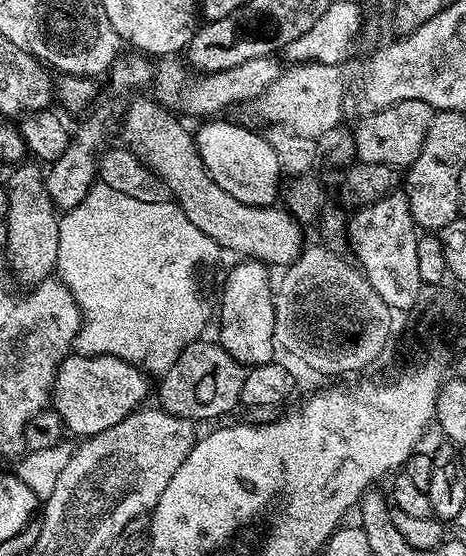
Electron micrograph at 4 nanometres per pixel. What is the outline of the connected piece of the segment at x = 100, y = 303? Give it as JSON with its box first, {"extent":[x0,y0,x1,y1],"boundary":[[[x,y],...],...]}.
{"extent":[55,181,221,365],"boundary":[[[101,181],[96,182],[94,187],[89,189],[89,193],[85,197],[85,201],[81,201],[81,205],[77,205],[71,211],[66,212],[59,219],[60,240],[57,243],[57,259],[55,271],[59,282],[64,283],[69,289],[69,293],[73,293],[73,297],[79,306],[79,314],[81,322],[79,325],[79,334],[75,336],[73,344],[74,350],[81,355],[112,355],[118,359],[126,359],[128,361],[140,361],[151,351],[151,343],[147,340],[147,331],[151,331],[163,319],[163,324],[159,327],[159,340],[155,343],[155,359],[162,365],[170,365],[177,361],[177,357],[183,352],[192,341],[198,340],[199,335],[207,327],[207,318],[212,318],[213,307],[203,300],[203,295],[199,292],[199,283],[195,280],[195,270],[198,269],[199,263],[211,263],[215,259],[215,254],[220,254],[221,249],[212,239],[205,237],[205,233],[201,233],[201,229],[197,229],[197,225],[193,225],[193,221],[189,221],[189,217],[185,217],[185,213],[174,202],[166,203],[150,203],[149,201],[137,201],[137,197],[125,197],[125,193],[117,193],[117,189],[109,189],[109,185],[105,185]]]}

